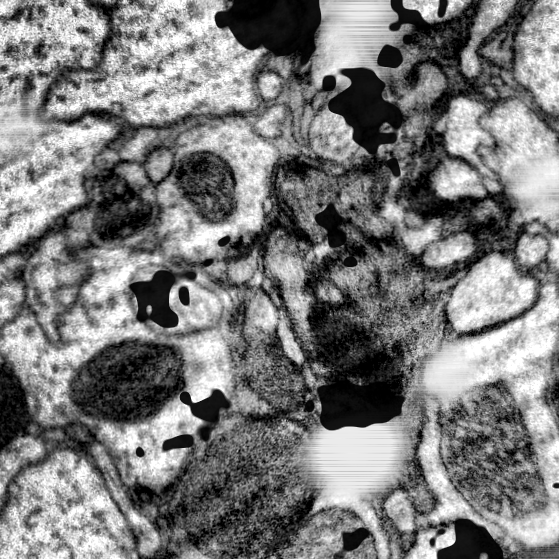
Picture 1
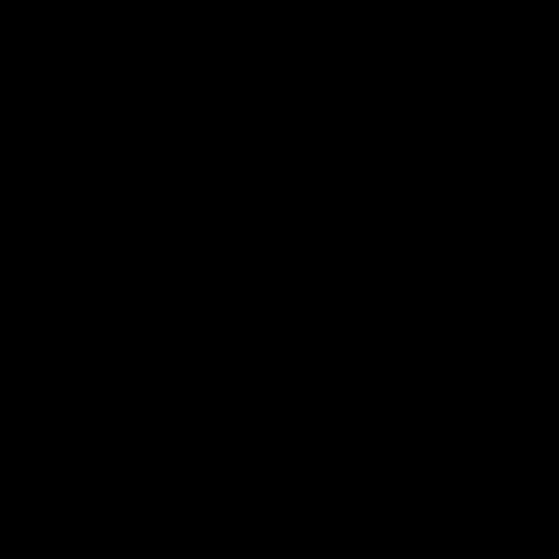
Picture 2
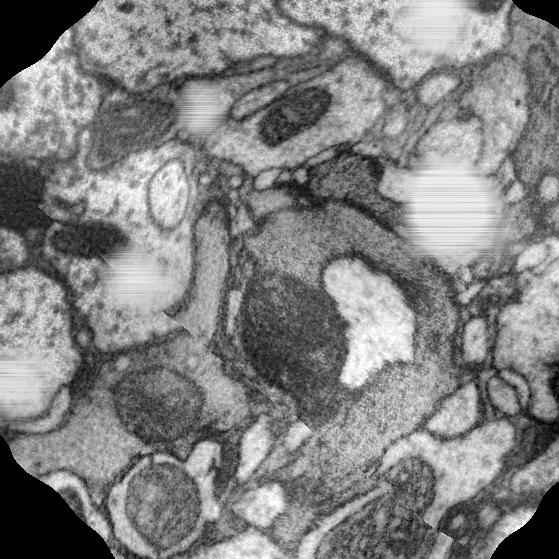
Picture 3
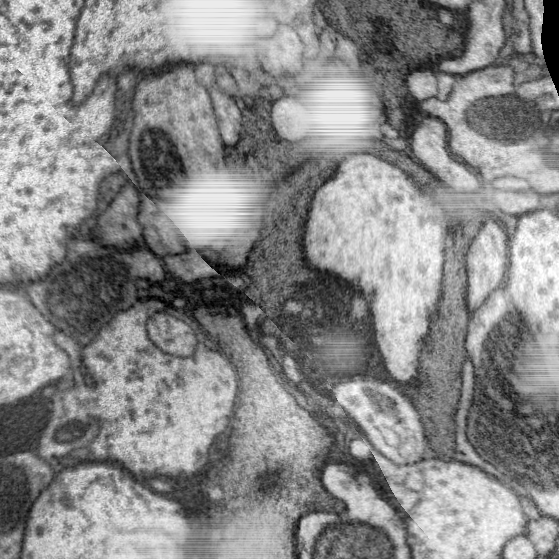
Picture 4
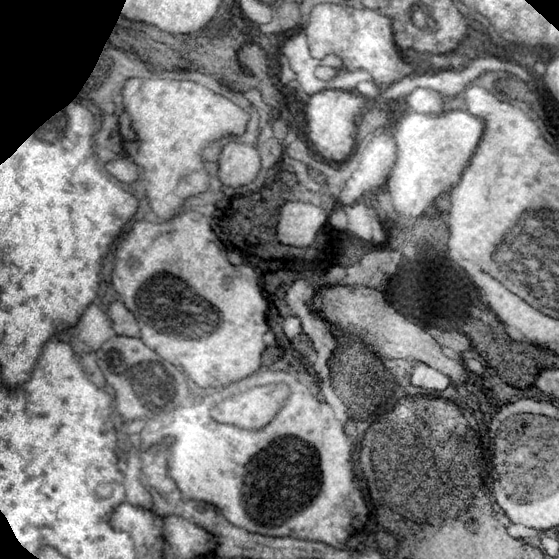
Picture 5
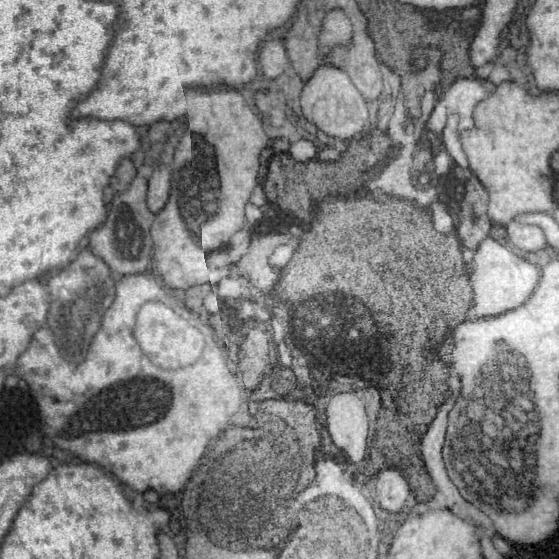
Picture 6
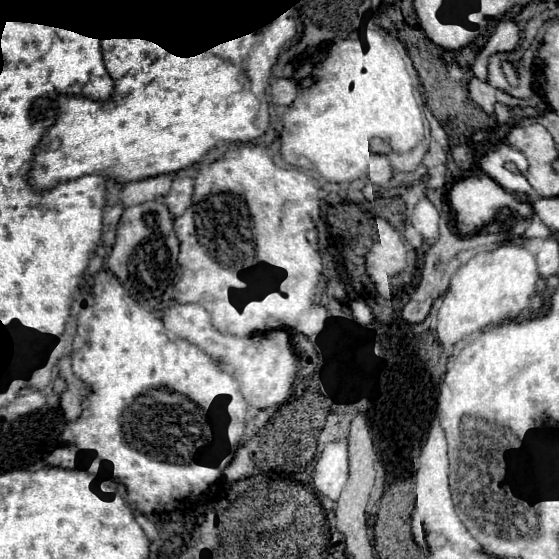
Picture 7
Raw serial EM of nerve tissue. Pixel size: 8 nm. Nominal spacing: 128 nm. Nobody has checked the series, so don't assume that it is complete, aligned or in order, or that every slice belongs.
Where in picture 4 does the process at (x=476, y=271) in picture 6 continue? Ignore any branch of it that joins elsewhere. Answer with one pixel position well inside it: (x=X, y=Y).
(x=486, y=261)

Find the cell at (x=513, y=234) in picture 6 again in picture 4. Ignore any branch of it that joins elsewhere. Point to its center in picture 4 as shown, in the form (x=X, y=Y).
(x=517, y=203)

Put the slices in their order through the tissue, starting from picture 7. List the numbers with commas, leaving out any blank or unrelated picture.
7, 5, 1, 6, 3, 4

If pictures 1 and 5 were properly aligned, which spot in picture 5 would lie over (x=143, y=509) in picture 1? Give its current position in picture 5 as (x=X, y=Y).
(x=368, y=545)

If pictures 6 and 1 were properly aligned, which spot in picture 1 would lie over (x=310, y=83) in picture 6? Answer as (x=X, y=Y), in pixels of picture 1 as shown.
(x=311, y=102)

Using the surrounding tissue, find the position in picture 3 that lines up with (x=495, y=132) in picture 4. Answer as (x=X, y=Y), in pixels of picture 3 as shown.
(x=550, y=326)

